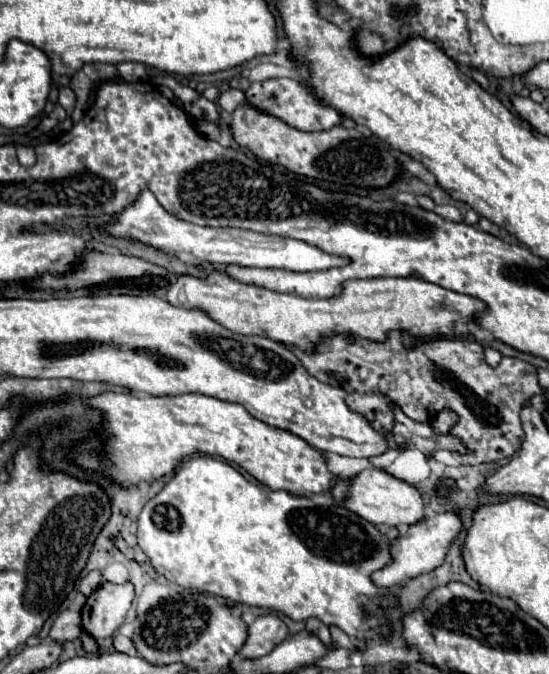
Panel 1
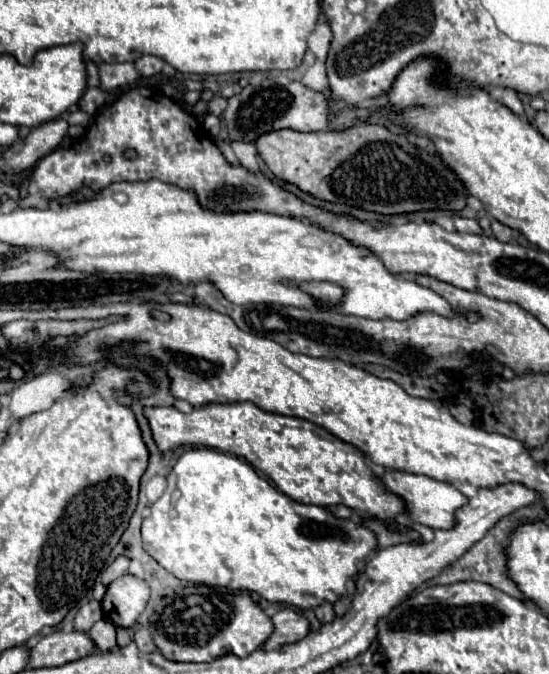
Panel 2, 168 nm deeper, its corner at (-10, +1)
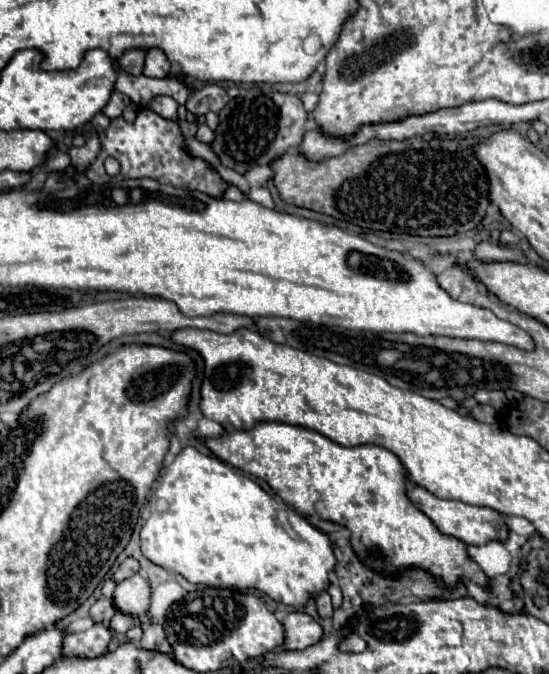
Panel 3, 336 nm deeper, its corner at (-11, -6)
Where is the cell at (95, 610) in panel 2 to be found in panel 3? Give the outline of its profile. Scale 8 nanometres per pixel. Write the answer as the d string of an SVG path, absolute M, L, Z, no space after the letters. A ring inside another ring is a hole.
M98 599L92 609L90 609L90 617L94 623L108 623L116 613L116 607L112 605L112 599Z

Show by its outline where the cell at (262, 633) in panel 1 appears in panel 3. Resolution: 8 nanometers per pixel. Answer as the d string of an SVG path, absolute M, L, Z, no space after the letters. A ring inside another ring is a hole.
M292 611L282 621L284 625L284 649L286 651L302 651L310 645L316 645L322 639L322 627L306 613Z

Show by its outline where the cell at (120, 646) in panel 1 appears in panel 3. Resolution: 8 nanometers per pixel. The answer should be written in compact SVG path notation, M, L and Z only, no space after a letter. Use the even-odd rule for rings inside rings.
M154 623L144 629L144 635L140 639L140 647L146 651L158 651L158 653L166 653L166 655L172 653L172 647L168 645L168 641L164 637L162 625L154 625Z

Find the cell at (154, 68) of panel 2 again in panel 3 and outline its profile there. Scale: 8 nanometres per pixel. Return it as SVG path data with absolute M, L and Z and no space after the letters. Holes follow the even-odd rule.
M150 49L146 53L146 61L144 61L144 75L162 79L168 73L170 73L170 63L164 57L164 53L160 53L160 49Z

